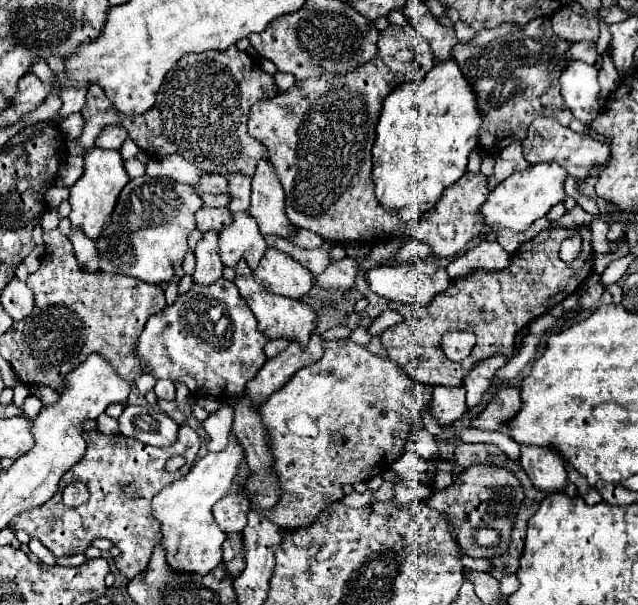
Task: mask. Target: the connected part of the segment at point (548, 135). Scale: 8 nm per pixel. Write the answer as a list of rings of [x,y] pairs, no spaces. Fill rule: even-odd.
[[[538,118],[538,120],[534,120],[530,124],[528,136],[522,142],[522,146],[524,146],[524,156],[526,156],[526,160],[530,164],[556,162],[556,164],[564,166],[576,178],[584,178],[594,164],[606,164],[608,158],[610,158],[610,146],[604,148],[602,142],[598,142],[594,138],[586,138],[584,134],[572,132],[570,128],[562,126],[554,118]]]

